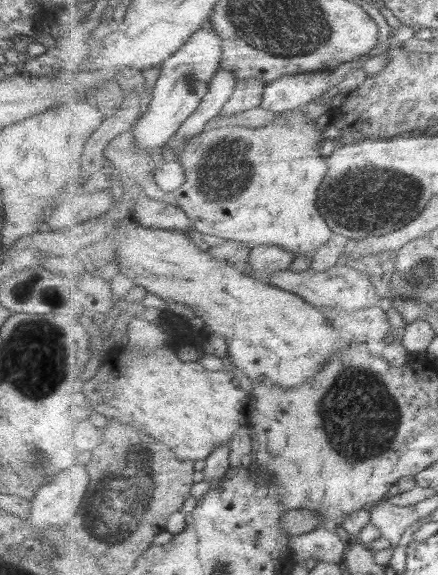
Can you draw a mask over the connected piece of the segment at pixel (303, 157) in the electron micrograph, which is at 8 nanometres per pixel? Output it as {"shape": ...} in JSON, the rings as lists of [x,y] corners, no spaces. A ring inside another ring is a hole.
{"shape":[[[303,109],[296,113],[278,113],[278,117],[262,127],[227,126],[203,131],[198,137],[187,141],[178,154],[178,160],[185,170],[185,184],[175,192],[165,192],[154,180],[153,169],[162,162],[166,147],[142,151],[136,145],[133,130],[117,135],[106,148],[105,156],[113,169],[125,172],[131,183],[141,185],[145,195],[155,201],[162,201],[177,207],[191,219],[192,225],[202,235],[214,236],[225,241],[247,243],[254,246],[279,246],[293,254],[314,256],[318,248],[327,244],[333,236],[333,230],[317,208],[317,192],[329,173],[328,162],[320,151],[320,126],[311,119]]]}

